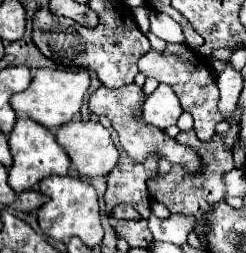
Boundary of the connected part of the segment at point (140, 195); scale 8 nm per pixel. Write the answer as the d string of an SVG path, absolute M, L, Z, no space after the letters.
M120 150L120 160L108 176L108 190L104 194L106 210L118 204L130 204L142 218L150 216L150 196L146 182L158 174L158 156L148 154L144 162L134 162L124 150Z

